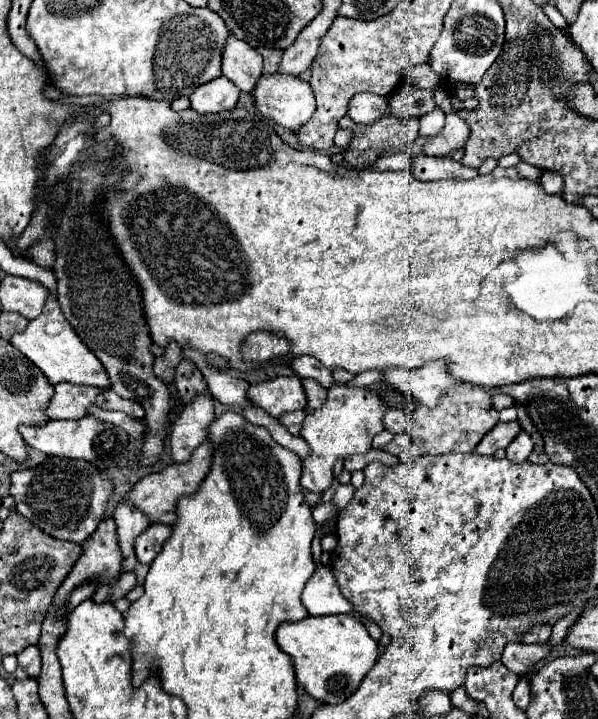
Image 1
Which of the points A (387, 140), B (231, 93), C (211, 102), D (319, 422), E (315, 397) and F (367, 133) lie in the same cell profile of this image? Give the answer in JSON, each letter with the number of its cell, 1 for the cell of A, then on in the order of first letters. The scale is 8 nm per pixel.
{"A":1,"B":2,"C":2,"D":3,"E":4,"F":1}

